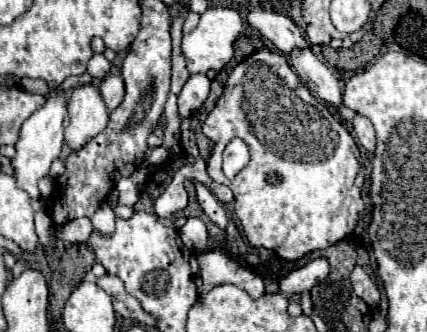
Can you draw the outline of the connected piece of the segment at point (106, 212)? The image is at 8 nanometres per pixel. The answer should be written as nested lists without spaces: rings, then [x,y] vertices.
[[[102,202],[96,210],[96,214],[92,216],[94,228],[100,230],[102,234],[110,234],[114,230],[114,220],[116,220],[116,214],[108,202]]]

